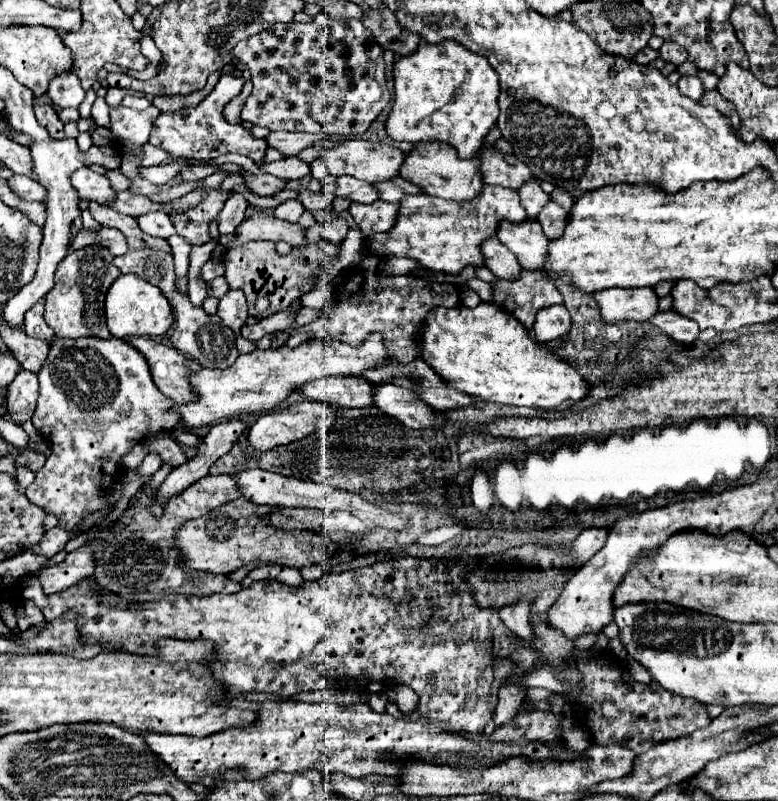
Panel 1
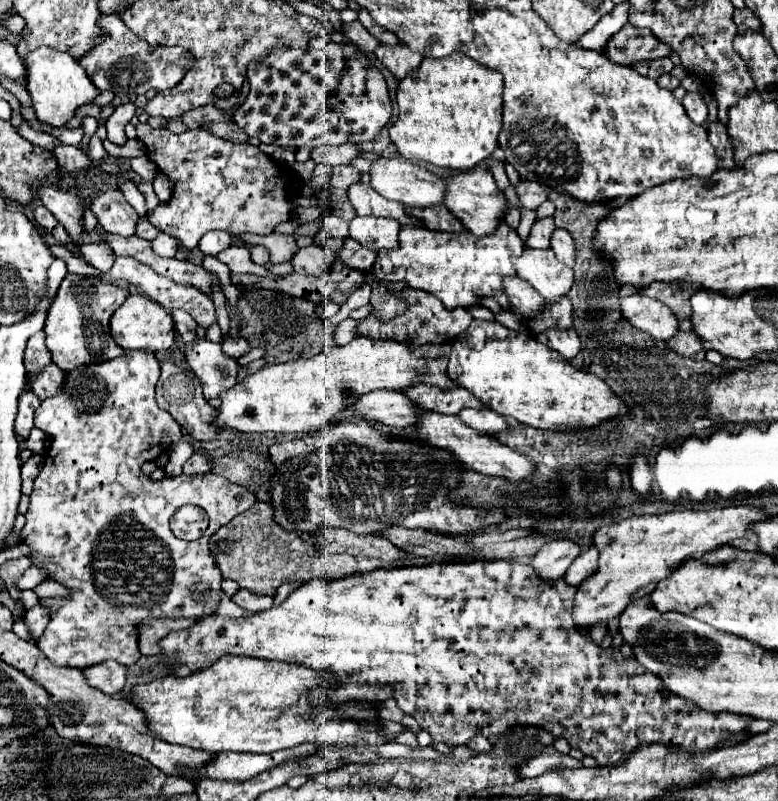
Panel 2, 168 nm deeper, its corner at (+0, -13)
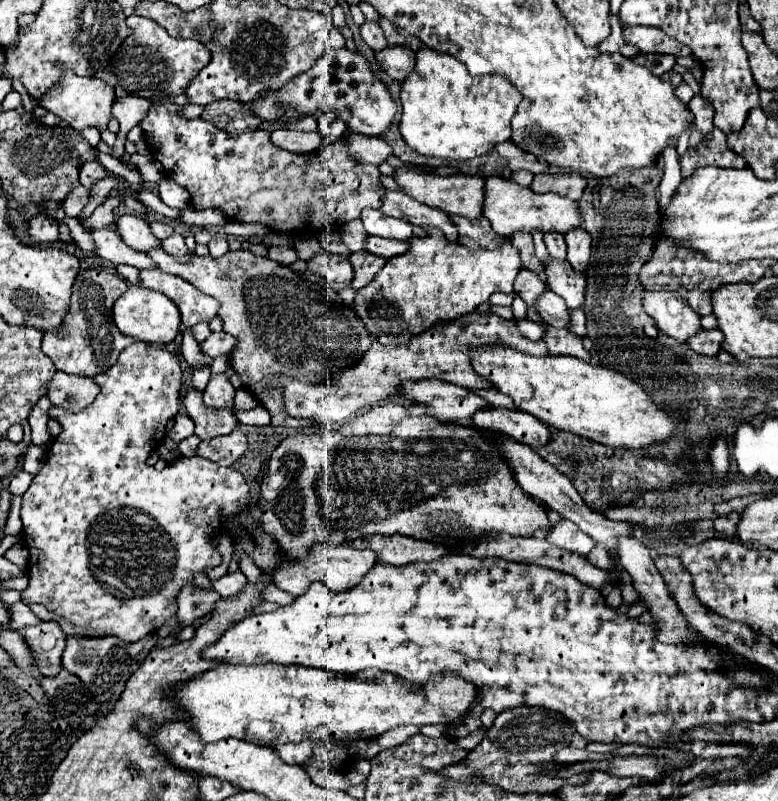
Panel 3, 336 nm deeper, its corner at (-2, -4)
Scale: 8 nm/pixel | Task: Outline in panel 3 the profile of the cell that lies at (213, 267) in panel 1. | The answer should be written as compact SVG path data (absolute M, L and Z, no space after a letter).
M160 268L140 270L140 286L166 294L178 306L182 322L188 326L210 322L214 316L218 316L220 304L176 274L168 274Z

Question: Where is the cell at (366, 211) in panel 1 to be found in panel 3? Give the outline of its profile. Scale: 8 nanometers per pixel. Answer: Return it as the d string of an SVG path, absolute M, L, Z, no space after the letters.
M364 208L360 220L366 232L374 236L394 238L394 240L408 240L412 236L424 236L422 228L416 228L414 224L408 224L404 220L384 216L380 210L374 210L374 208Z

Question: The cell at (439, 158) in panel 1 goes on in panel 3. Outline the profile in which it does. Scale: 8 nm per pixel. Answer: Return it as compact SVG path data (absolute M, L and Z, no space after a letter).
M488 176L484 178L484 204L482 216L488 218L492 230L502 236L512 236L518 230L542 230L542 232L558 232L566 234L568 230L580 226L578 202L572 202L564 196L552 194L534 194L530 188L516 184L512 178Z

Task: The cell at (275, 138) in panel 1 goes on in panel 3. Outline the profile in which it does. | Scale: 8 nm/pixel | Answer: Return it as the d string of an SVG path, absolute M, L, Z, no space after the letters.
M348 132L348 136L344 136L344 142L348 144L350 156L362 164L378 166L392 154L392 148L380 136L360 136Z

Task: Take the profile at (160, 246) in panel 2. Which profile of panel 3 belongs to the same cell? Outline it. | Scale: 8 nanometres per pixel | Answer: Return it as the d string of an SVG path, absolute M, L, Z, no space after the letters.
M174 232L166 240L162 240L162 246L166 248L166 252L172 252L174 256L180 256L180 260L184 260L184 256L188 256L188 250L186 250L186 244L184 244L184 236L178 234L178 232Z

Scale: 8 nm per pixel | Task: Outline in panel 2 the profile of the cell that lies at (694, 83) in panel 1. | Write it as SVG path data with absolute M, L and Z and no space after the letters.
M686 93L686 97L682 99L682 105L686 109L686 115L696 123L696 125L702 125L708 117L708 109L706 109L706 103L702 99L700 93Z

